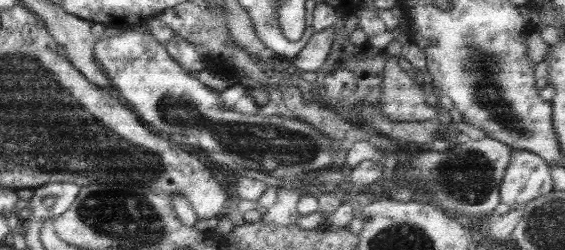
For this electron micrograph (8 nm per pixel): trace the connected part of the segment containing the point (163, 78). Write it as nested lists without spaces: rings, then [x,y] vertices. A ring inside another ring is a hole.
[[[147,20],[138,26],[139,30],[135,30],[135,25],[128,25],[126,28],[117,28],[105,33],[101,27],[91,23],[90,32],[97,35],[93,46],[93,57],[108,77],[111,88],[114,88],[112,90],[114,96],[124,98],[124,102],[130,106],[131,111],[149,130],[160,130],[169,135],[182,132],[184,136],[198,142],[202,146],[202,150],[228,154],[228,158],[232,162],[236,162],[248,170],[262,172],[262,174],[276,170],[278,166],[280,166],[280,176],[308,172],[308,170],[326,170],[328,166],[334,166],[332,150],[330,150],[330,141],[334,140],[322,136],[318,130],[312,129],[294,118],[276,115],[264,117],[256,114],[250,116],[232,109],[220,108],[219,93],[200,83],[175,60],[172,60],[163,45],[148,34]]]

